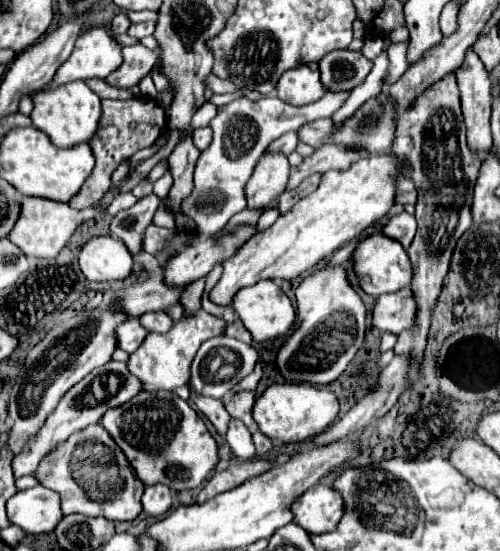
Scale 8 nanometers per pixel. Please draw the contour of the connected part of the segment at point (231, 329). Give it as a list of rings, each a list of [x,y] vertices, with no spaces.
[[[238,317],[234,319],[234,323],[226,323],[224,335],[234,337],[234,339],[240,339],[240,341],[244,341],[244,343],[252,343],[252,335],[248,333],[248,329],[242,325],[242,321],[240,321]]]

